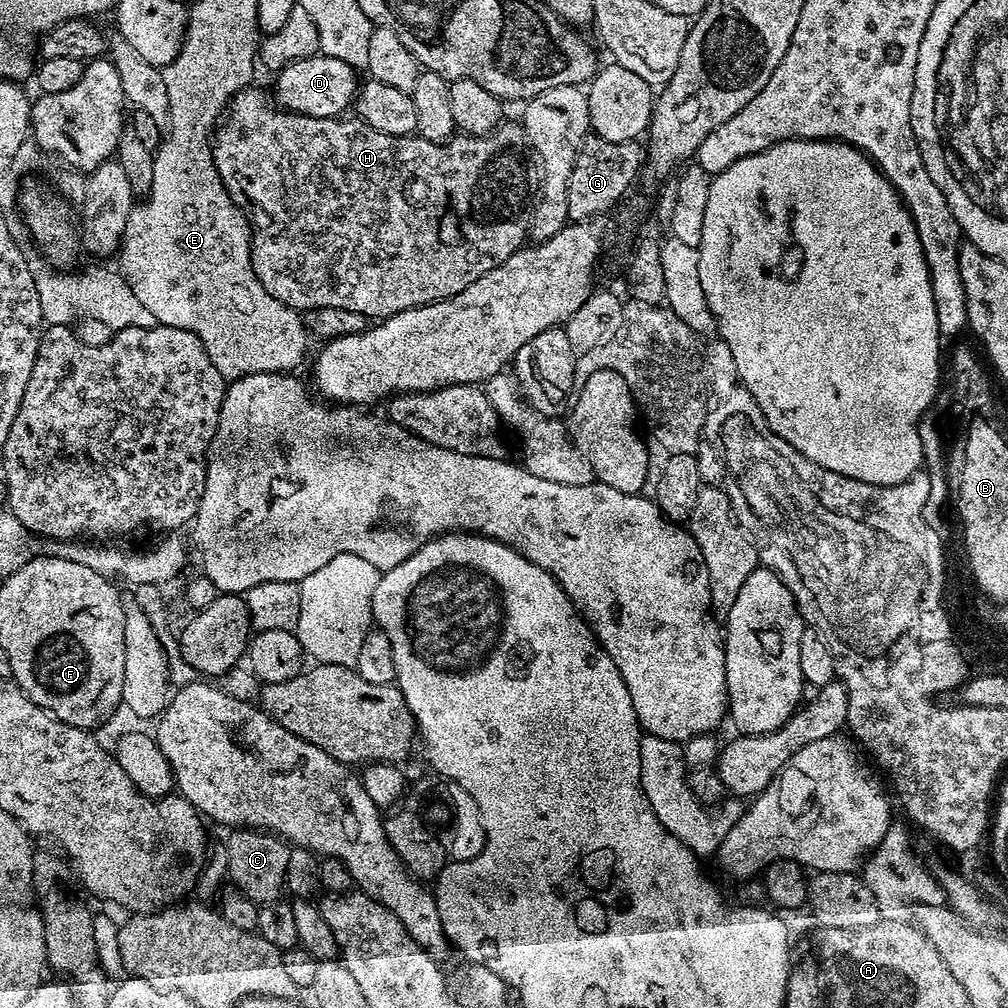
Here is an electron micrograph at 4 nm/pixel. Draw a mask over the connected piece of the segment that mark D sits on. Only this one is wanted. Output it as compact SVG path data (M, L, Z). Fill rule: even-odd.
M317 54L314 56L307 56L306 58L302 58L301 60L294 60L291 64L284 65L283 68L280 69L279 72L275 73L274 80L276 80L276 96L274 92L274 100L277 105L285 112L296 112L299 116L313 116L314 118L330 118L331 116L339 117L341 114L347 113L344 112L353 107L356 94L358 91L358 79L356 80L356 76L358 76L357 69L352 68L351 65L346 62L342 62L342 58L330 58L329 56L323 54Z

